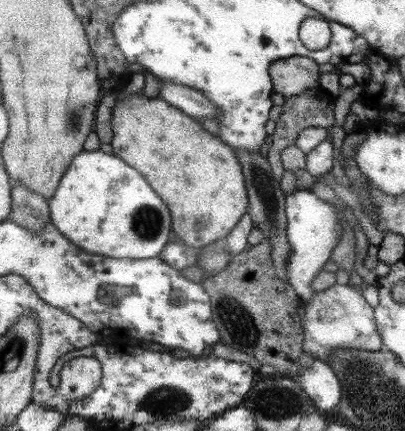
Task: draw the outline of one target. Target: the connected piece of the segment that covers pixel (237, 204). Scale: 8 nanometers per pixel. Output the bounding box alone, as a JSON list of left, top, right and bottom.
[111,92,250,248]

